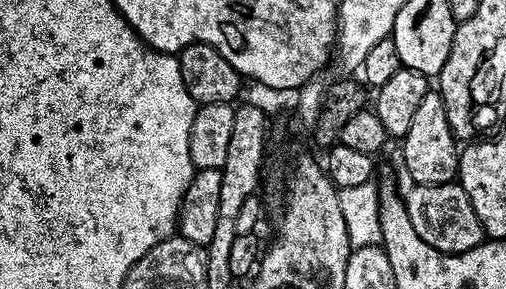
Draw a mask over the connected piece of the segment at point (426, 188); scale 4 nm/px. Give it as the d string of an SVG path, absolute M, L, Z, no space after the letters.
M458 182L449 184L414 184L406 189L407 213L409 222L413 222L413 230L421 234L429 246L442 252L468 252L484 243L485 233L477 218L477 210L473 210L473 202L469 202L469 194Z

